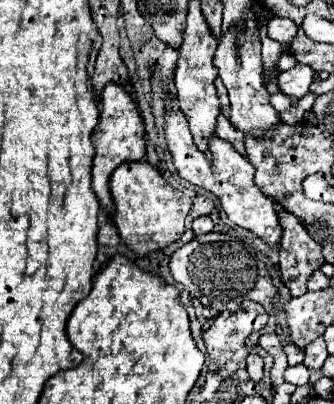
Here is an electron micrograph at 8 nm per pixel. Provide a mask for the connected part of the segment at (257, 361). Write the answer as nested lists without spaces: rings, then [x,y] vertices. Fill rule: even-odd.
[[[248,354],[248,374],[252,382],[260,382],[262,374],[264,374],[264,366],[262,366],[262,358],[258,354]]]

